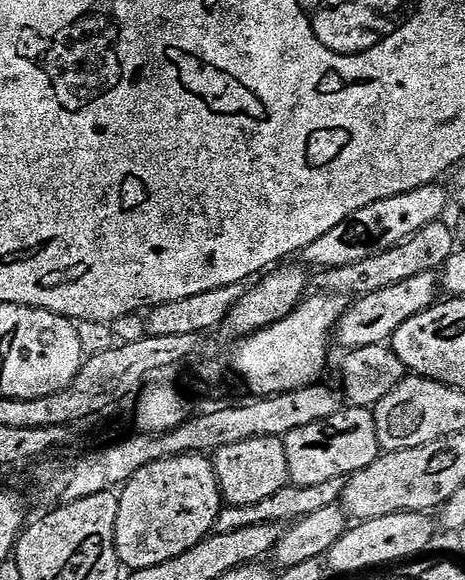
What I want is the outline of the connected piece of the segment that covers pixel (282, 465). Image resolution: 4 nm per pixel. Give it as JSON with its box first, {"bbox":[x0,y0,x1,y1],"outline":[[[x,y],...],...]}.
{"bbox":[212,438,290,506],"outline":[[[253,438],[240,444],[228,444],[213,451],[212,461],[218,486],[226,506],[248,506],[268,500],[290,482],[286,444],[280,438]]]}

